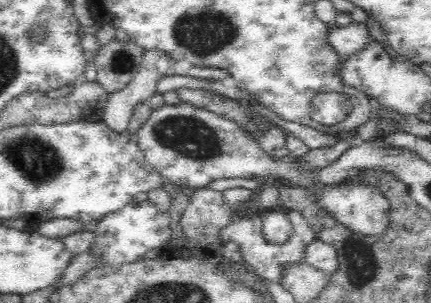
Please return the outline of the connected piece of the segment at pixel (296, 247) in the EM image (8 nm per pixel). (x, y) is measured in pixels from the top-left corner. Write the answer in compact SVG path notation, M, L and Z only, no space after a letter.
M288 210L286 215L292 224L293 234L291 234L291 238L285 244L269 244L263 238L262 218L257 216L248 217L244 215L241 219L233 219L225 228L219 230L218 237L223 244L226 242L236 242L241 247L241 253L251 263L251 268L257 275L265 279L271 279L273 282L280 282L282 266L285 263L302 259L302 254L307 244L315 239L311 223L302 212Z

